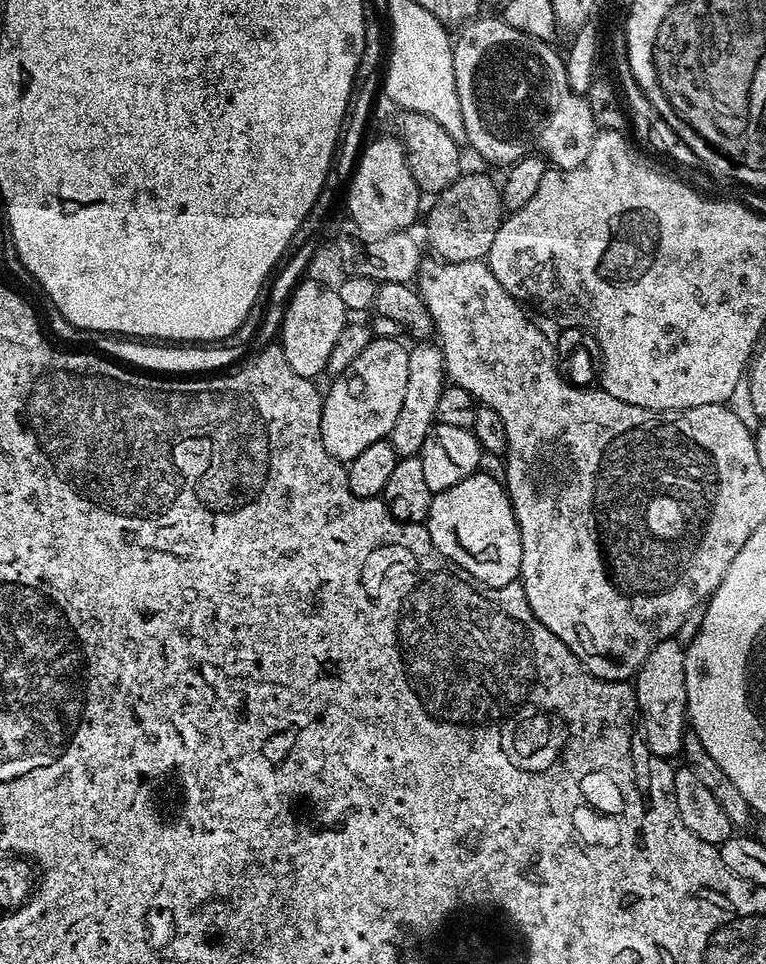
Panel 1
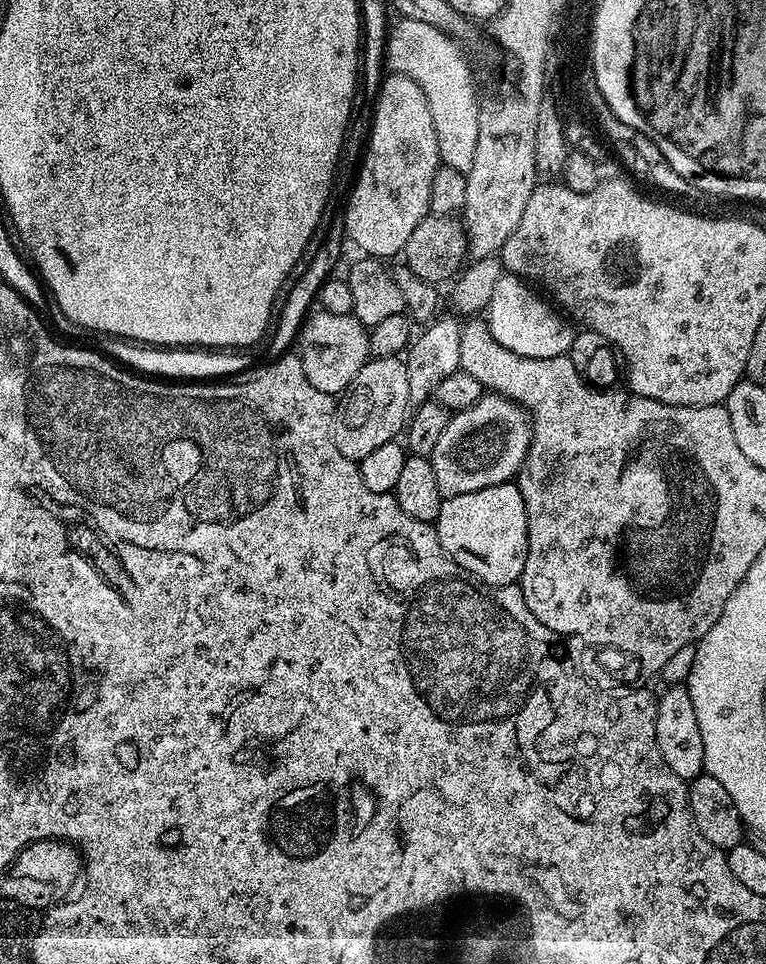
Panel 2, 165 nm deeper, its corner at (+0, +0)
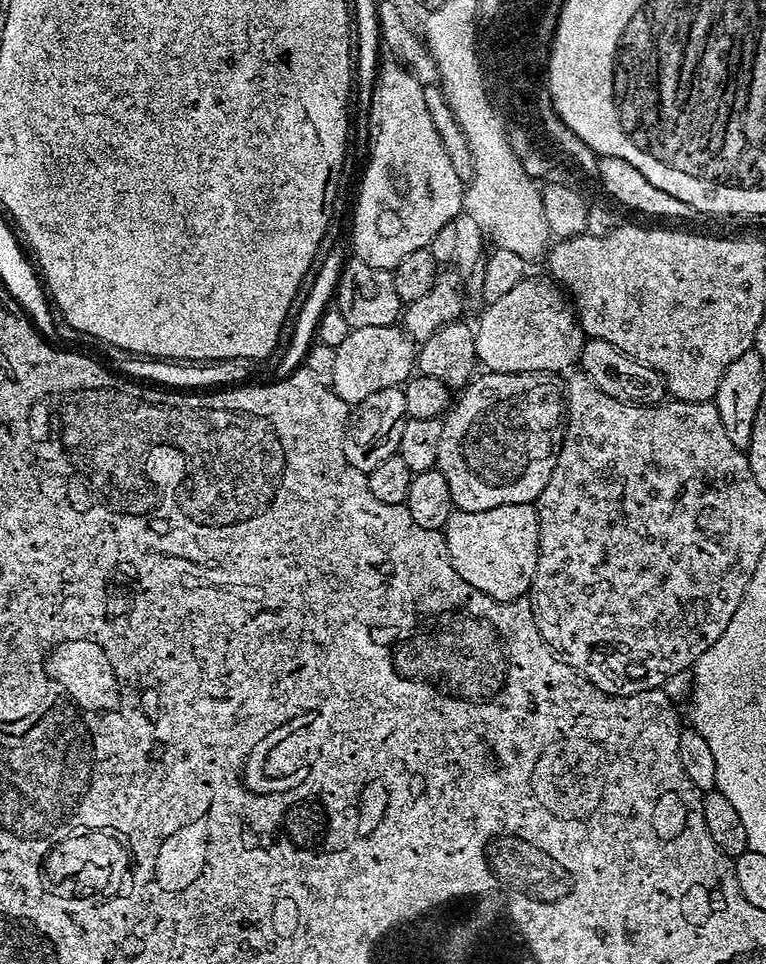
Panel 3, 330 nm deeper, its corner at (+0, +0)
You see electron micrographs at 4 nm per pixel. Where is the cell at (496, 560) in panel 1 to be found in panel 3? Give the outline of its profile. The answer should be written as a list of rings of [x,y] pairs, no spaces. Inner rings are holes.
[[[507,504],[494,506],[494,510],[478,510],[462,512],[454,510],[442,529],[444,541],[448,547],[448,561],[474,586],[474,590],[482,590],[482,594],[490,594],[498,602],[519,600],[529,595],[532,579],[538,566],[538,514],[535,504]]]

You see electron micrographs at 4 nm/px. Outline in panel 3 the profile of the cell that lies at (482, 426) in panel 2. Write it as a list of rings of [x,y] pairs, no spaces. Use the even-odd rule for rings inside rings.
[[[485,371],[483,375],[477,375],[455,397],[452,407],[443,417],[442,443],[438,445],[436,468],[442,478],[446,478],[450,498],[459,511],[477,512],[507,504],[535,504],[542,490],[546,490],[550,474],[554,474],[560,448],[564,445],[565,393],[561,385],[560,388],[556,385],[557,377],[547,372]]]

